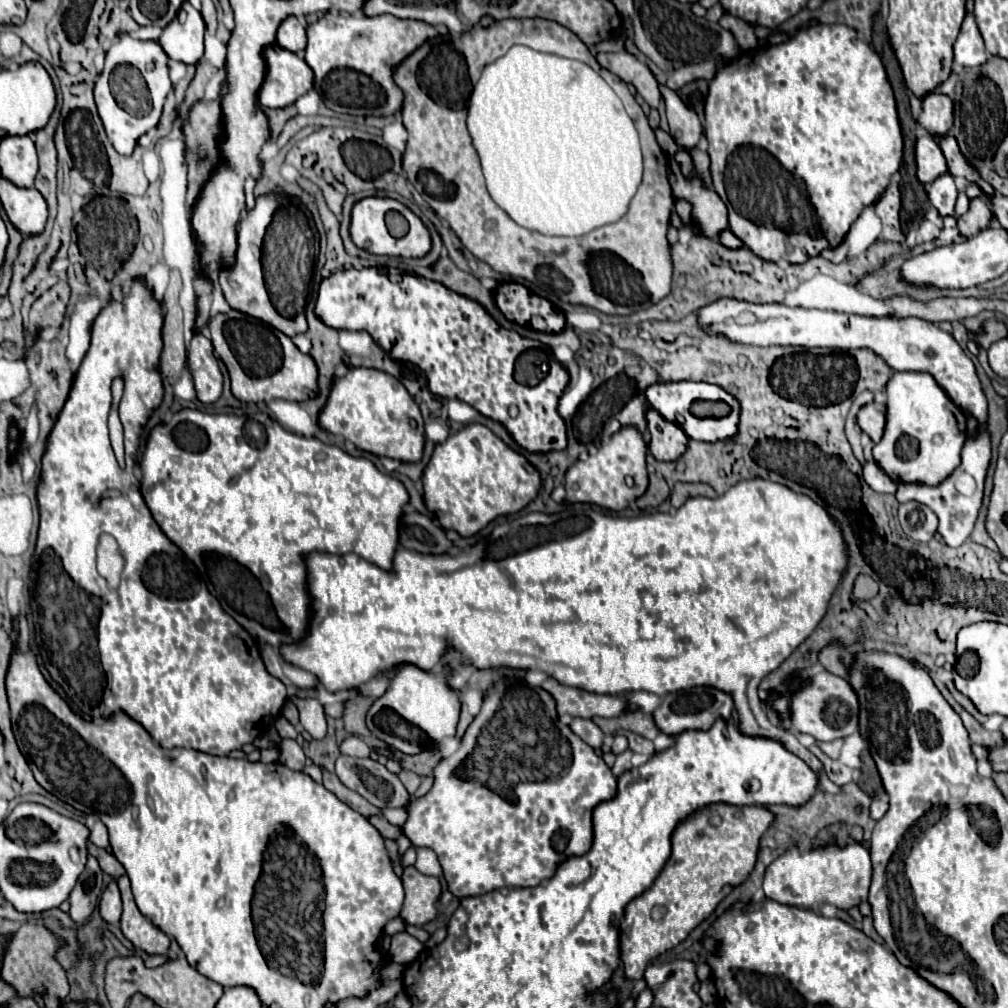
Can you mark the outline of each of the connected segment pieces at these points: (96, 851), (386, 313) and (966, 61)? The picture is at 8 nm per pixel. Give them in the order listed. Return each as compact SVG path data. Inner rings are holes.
M88 842L88 852L90 852L92 856L96 856L96 858L98 858L100 868L102 868L106 874L110 874L112 878L120 878L120 876L126 872L126 870L122 868L122 864L116 860L116 856L114 856L114 854L110 854L108 850L98 848L98 846L94 846L92 842Z
M350 268L334 272L330 278L322 280L316 316L336 330L366 330L394 360L418 364L428 378L428 390L432 394L468 402L480 414L504 424L516 444L524 450L550 452L566 448L568 436L566 424L558 414L558 400L568 384L568 374L562 374L560 378L544 378L538 386L518 384L514 380L514 358L528 350L528 338L502 328L476 300L460 296L438 282L402 272L398 268Z
M968 14L960 28L960 34L954 42L954 62L962 64L962 66L980 66L988 58L990 58L990 54L984 48L978 26L976 26L972 14Z

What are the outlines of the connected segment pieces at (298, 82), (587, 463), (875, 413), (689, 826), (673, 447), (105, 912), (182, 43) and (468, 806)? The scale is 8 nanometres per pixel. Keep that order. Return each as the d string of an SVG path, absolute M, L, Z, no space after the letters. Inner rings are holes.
M276 44L262 50L266 60L266 80L258 90L258 102L264 108L286 108L312 88L312 70L294 52Z
M622 428L622 432L616 432L614 436L610 436L608 442L604 442L598 448L598 454L588 456L586 460L578 460L574 466L568 468L566 472L566 502L594 502L602 508L610 508L610 510L622 510L628 506L630 500L640 498L646 488L648 488L648 474L646 474L646 442L642 438L642 434L638 432L638 428ZM626 476L634 478L634 486L630 488L626 484Z
M870 402L870 404L862 406L860 412L858 412L856 422L862 428L862 432L866 432L872 438L872 442L878 442L882 438L882 432L884 432L886 406L876 404L876 402Z
M710 804L678 822L672 832L672 854L668 862L654 884L624 908L620 922L620 958L624 960L628 980L640 980L652 958L680 944L690 930L714 914L720 900L728 896L734 886L748 878L756 862L760 836L772 820L774 816L762 806ZM710 814L722 816L722 824L712 826L708 822ZM654 904L662 908L658 920L650 916Z
M648 410L648 430L652 434L650 452L656 460L678 460L688 448L688 436L678 428L678 424L668 422L656 410Z
M112 880L112 882L106 886L106 890L102 892L98 910L100 910L100 916L102 916L106 922L110 922L110 924L118 924L118 922L120 922L122 902L120 902L120 892L118 892L118 886L116 886L114 880Z
M182 4L186 18L180 20L178 16L162 30L160 46L164 52L184 64L198 64L204 54L204 20L202 14L190 4Z
M504 678L504 684L500 684L496 688L496 694L492 696L492 702L490 702L490 696L486 698L480 716L482 716L484 722L478 730L478 736L476 736L476 742L474 742L474 748L470 750L470 754L468 754L468 746L472 746L472 744L466 744L462 750L458 750L454 754L454 764L438 764L434 768L434 786L432 786L432 790L422 798L412 798L410 800L410 804L406 808L408 810L408 820L402 826L402 832L408 836L408 840L416 848L426 846L426 848L432 848L438 854L448 890L458 898L480 896L480 894L486 894L486 892L492 892L492 890L498 890L498 888L504 888L504 886L516 886L516 888L520 888L520 886L538 886L538 884L550 880L554 876L556 868L562 862L566 862L568 858L574 858L574 856L582 856L590 850L590 846L592 846L592 810L594 810L596 804L606 802L606 800L616 796L616 778L614 778L612 770L568 726L562 728L562 724L556 716L556 704L554 704L552 696L546 690L530 688L520 678Z

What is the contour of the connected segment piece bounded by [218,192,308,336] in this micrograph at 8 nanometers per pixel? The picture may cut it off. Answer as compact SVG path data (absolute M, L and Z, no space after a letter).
M272 192L272 194L264 194L264 196L256 198L254 208L248 210L244 214L244 218L240 220L240 224L238 224L238 248L236 248L234 264L230 268L222 268L218 282L222 286L226 302L232 308L278 328L286 336L294 336L298 332L308 330L304 312L296 314L294 318L280 316L276 312L276 308L272 306L272 302L270 302L270 296L268 296L268 290L266 290L266 284L264 284L264 276L262 276L262 238L264 238L264 232L266 232L268 224L272 222L272 216L274 216L274 212L278 208L278 202L282 202L282 200L284 200L284 194L280 194L280 192Z

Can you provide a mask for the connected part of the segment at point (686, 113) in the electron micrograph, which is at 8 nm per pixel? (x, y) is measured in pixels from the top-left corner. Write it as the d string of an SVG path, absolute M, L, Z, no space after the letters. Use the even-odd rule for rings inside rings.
M660 84L660 92L662 98L666 102L666 116L668 116L668 124L670 124L670 136L676 140L678 146L682 148L694 148L698 144L698 138L702 134L702 126L700 120L696 116L694 110L690 110L680 96L666 88L664 84Z

